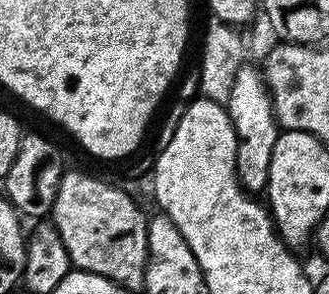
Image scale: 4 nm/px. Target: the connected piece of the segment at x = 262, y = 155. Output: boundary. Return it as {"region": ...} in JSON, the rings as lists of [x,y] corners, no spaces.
{"region":[[[242,64],[232,85],[230,100],[227,103],[229,119],[235,128],[237,147],[235,148],[235,172],[239,184],[254,196],[260,195],[269,185],[271,176],[271,152],[275,152],[275,140],[279,133],[277,117],[273,114],[273,101],[264,73],[248,64]]]}

